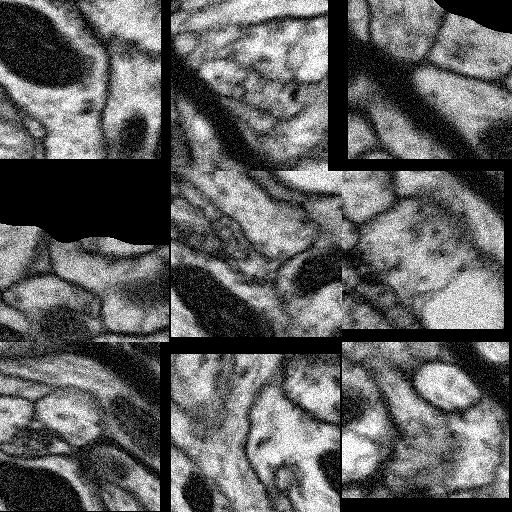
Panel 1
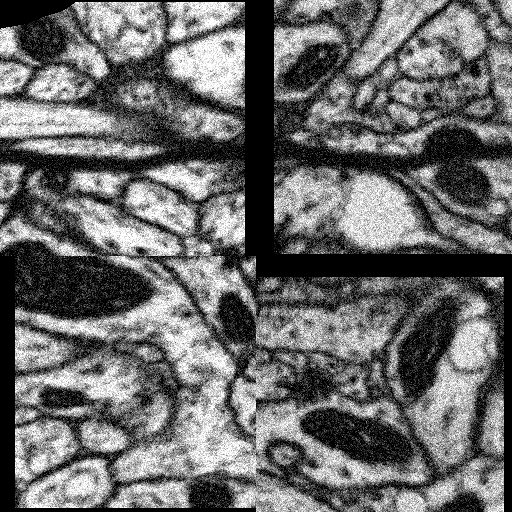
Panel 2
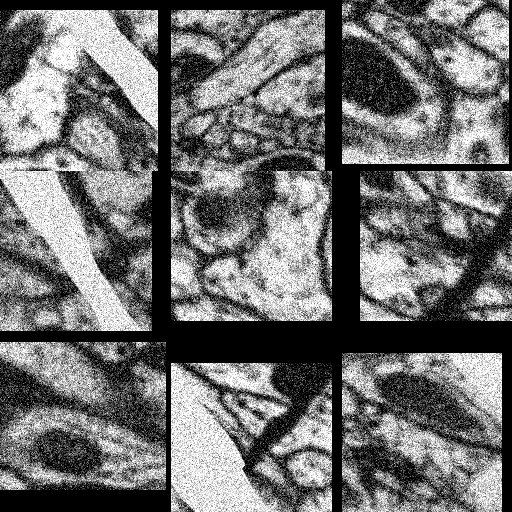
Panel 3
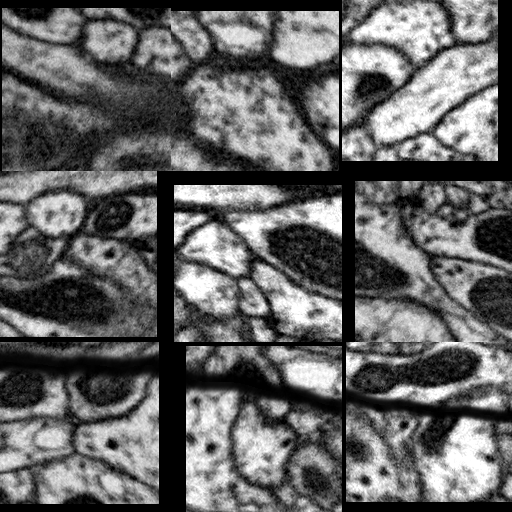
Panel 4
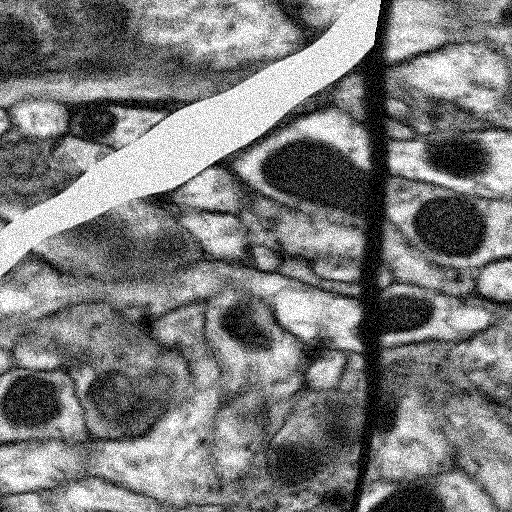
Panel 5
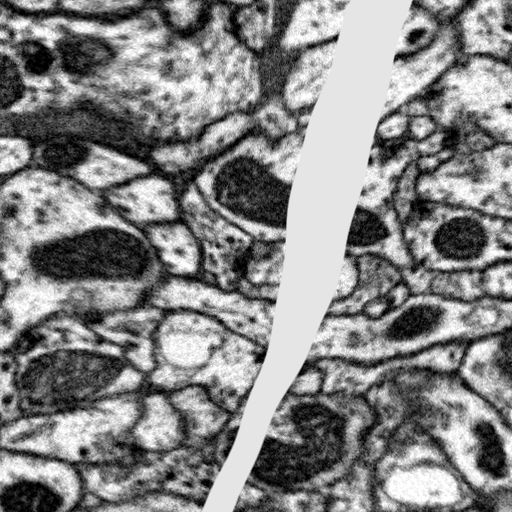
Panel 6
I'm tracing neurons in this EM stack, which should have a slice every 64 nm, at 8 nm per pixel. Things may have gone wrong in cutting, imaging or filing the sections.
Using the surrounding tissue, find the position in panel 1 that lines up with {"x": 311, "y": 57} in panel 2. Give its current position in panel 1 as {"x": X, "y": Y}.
{"x": 1, "y": 335}

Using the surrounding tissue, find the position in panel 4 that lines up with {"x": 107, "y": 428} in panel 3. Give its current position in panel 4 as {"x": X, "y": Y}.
{"x": 175, "y": 142}

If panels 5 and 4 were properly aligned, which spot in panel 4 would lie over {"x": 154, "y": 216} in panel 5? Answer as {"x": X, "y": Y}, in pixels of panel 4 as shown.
{"x": 134, "y": 268}

